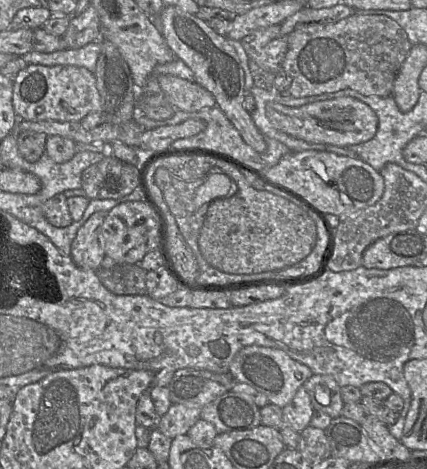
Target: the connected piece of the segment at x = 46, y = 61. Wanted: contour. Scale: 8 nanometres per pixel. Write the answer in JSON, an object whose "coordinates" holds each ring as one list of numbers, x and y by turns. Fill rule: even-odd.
{"coordinates":[[94,41,78,49,62,49,51,53,30,51,22,56,29,64,45,66,67,65,84,67,94,73,100,54,100,41]]}

